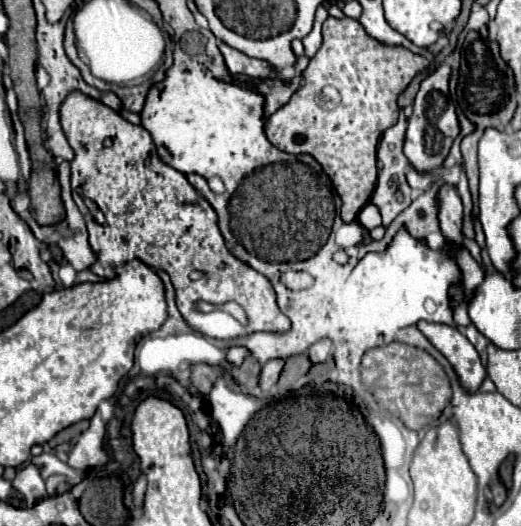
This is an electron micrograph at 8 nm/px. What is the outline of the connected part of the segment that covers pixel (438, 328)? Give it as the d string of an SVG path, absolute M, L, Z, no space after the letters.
M419 321L417 329L431 341L431 345L435 349L439 349L445 359L453 365L457 379L461 383L461 387L467 393L475 393L483 379L487 377L485 367L479 361L479 353L475 351L475 347L469 343L469 339L465 335L461 335L457 331L457 327L449 327L443 323L427 323L427 321Z

